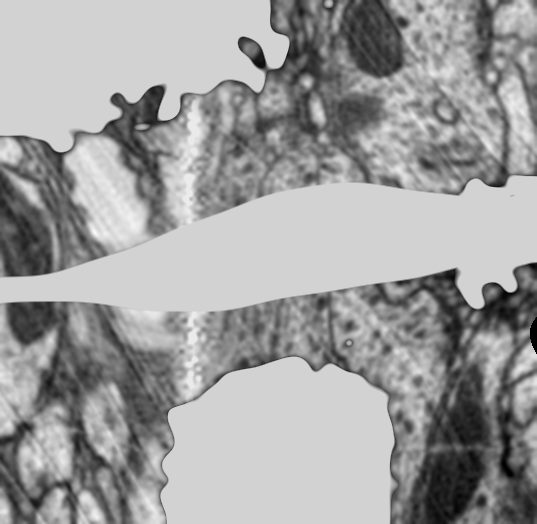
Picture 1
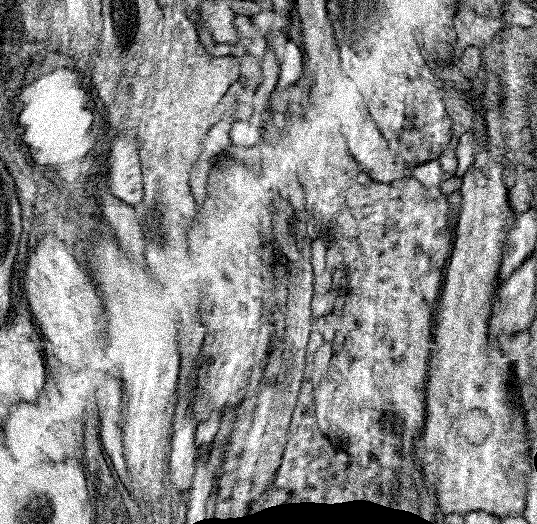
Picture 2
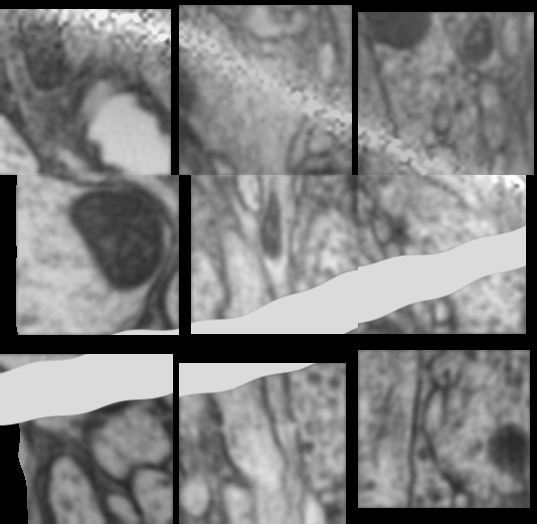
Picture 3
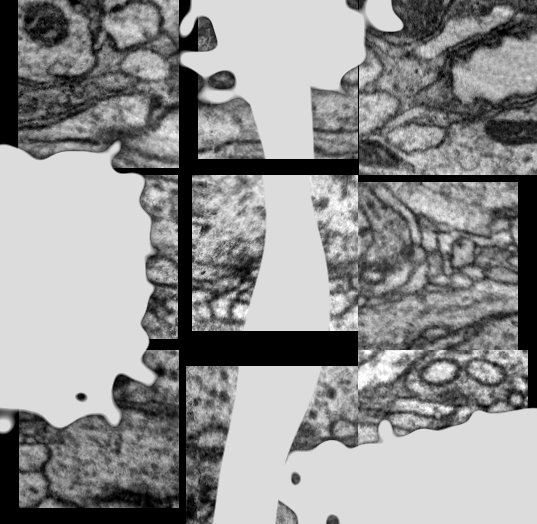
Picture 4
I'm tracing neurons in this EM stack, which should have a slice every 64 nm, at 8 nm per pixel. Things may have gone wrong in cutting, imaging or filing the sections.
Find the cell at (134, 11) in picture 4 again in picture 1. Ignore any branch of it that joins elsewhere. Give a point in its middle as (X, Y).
(54, 517)

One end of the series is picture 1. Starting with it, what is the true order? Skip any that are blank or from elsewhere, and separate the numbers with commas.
1, 2, 3, 4

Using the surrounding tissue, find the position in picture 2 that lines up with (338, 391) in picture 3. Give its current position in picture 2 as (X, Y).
(248, 294)

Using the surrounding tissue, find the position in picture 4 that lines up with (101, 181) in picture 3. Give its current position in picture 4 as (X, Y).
(450, 7)

